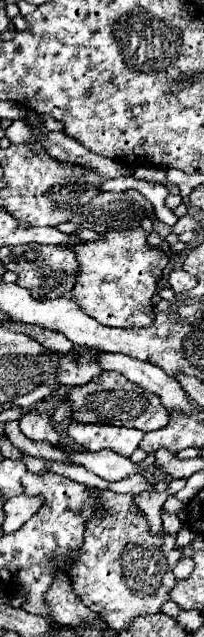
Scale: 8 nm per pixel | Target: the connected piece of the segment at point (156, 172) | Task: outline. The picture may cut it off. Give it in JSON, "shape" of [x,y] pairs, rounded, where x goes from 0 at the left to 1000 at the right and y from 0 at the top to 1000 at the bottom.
{"shape":[[[686,261],[657,267],[657,276],[667,279],[696,279],[696,283],[725,283],[725,286],[775,286],[775,289],[804,289],[804,273],[814,267],[784,267],[784,264],[745,264],[745,261]]]}

